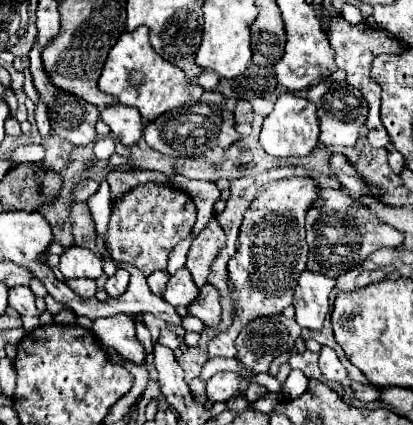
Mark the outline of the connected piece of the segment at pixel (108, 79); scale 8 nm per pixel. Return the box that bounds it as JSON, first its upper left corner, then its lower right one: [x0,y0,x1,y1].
[98,26,202,122]

